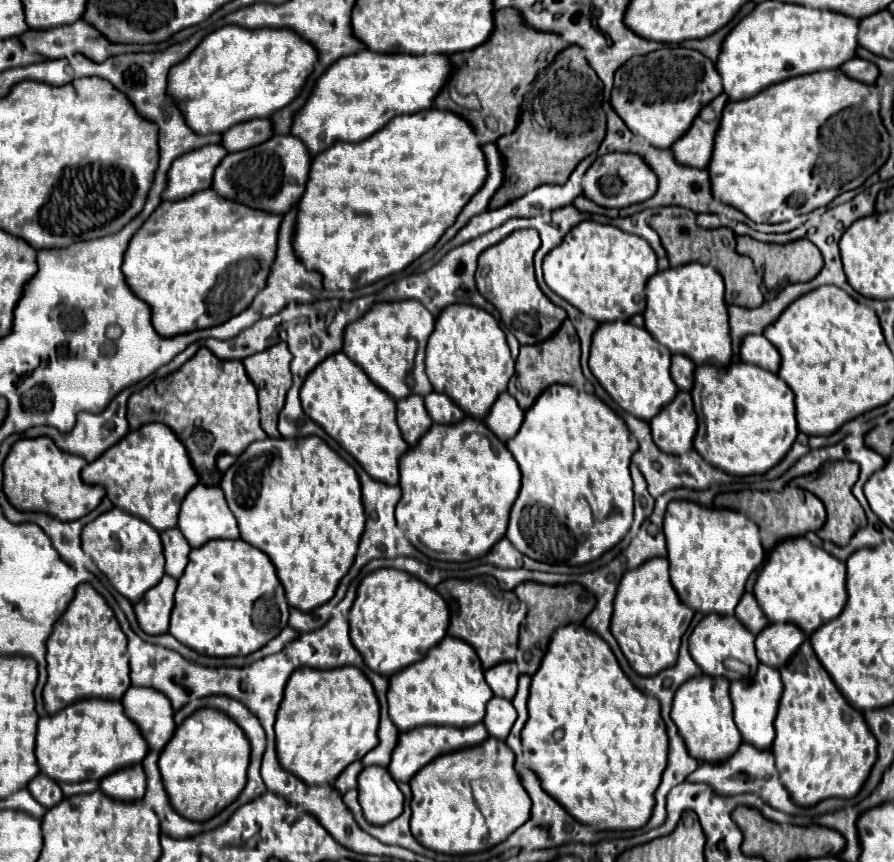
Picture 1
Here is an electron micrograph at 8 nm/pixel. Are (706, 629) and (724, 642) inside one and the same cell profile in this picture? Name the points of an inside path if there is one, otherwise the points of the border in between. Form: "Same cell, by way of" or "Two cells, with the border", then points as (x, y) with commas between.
Same cell, by way of (725, 636)

